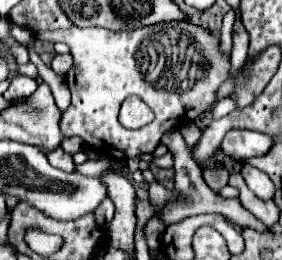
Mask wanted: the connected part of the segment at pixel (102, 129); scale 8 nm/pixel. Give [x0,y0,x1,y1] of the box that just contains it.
[34,22,230,160]

